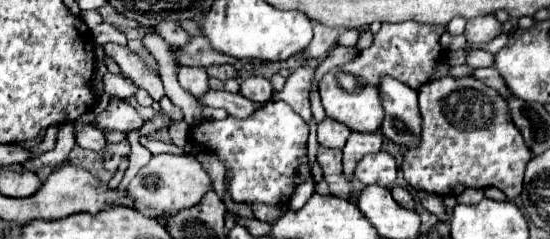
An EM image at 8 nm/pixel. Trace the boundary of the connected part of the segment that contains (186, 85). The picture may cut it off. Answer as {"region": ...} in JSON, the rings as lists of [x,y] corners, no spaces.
{"region":[[[180,68],[178,82],[184,90],[188,90],[196,98],[204,96],[210,90],[208,88],[208,74],[204,68]]]}

